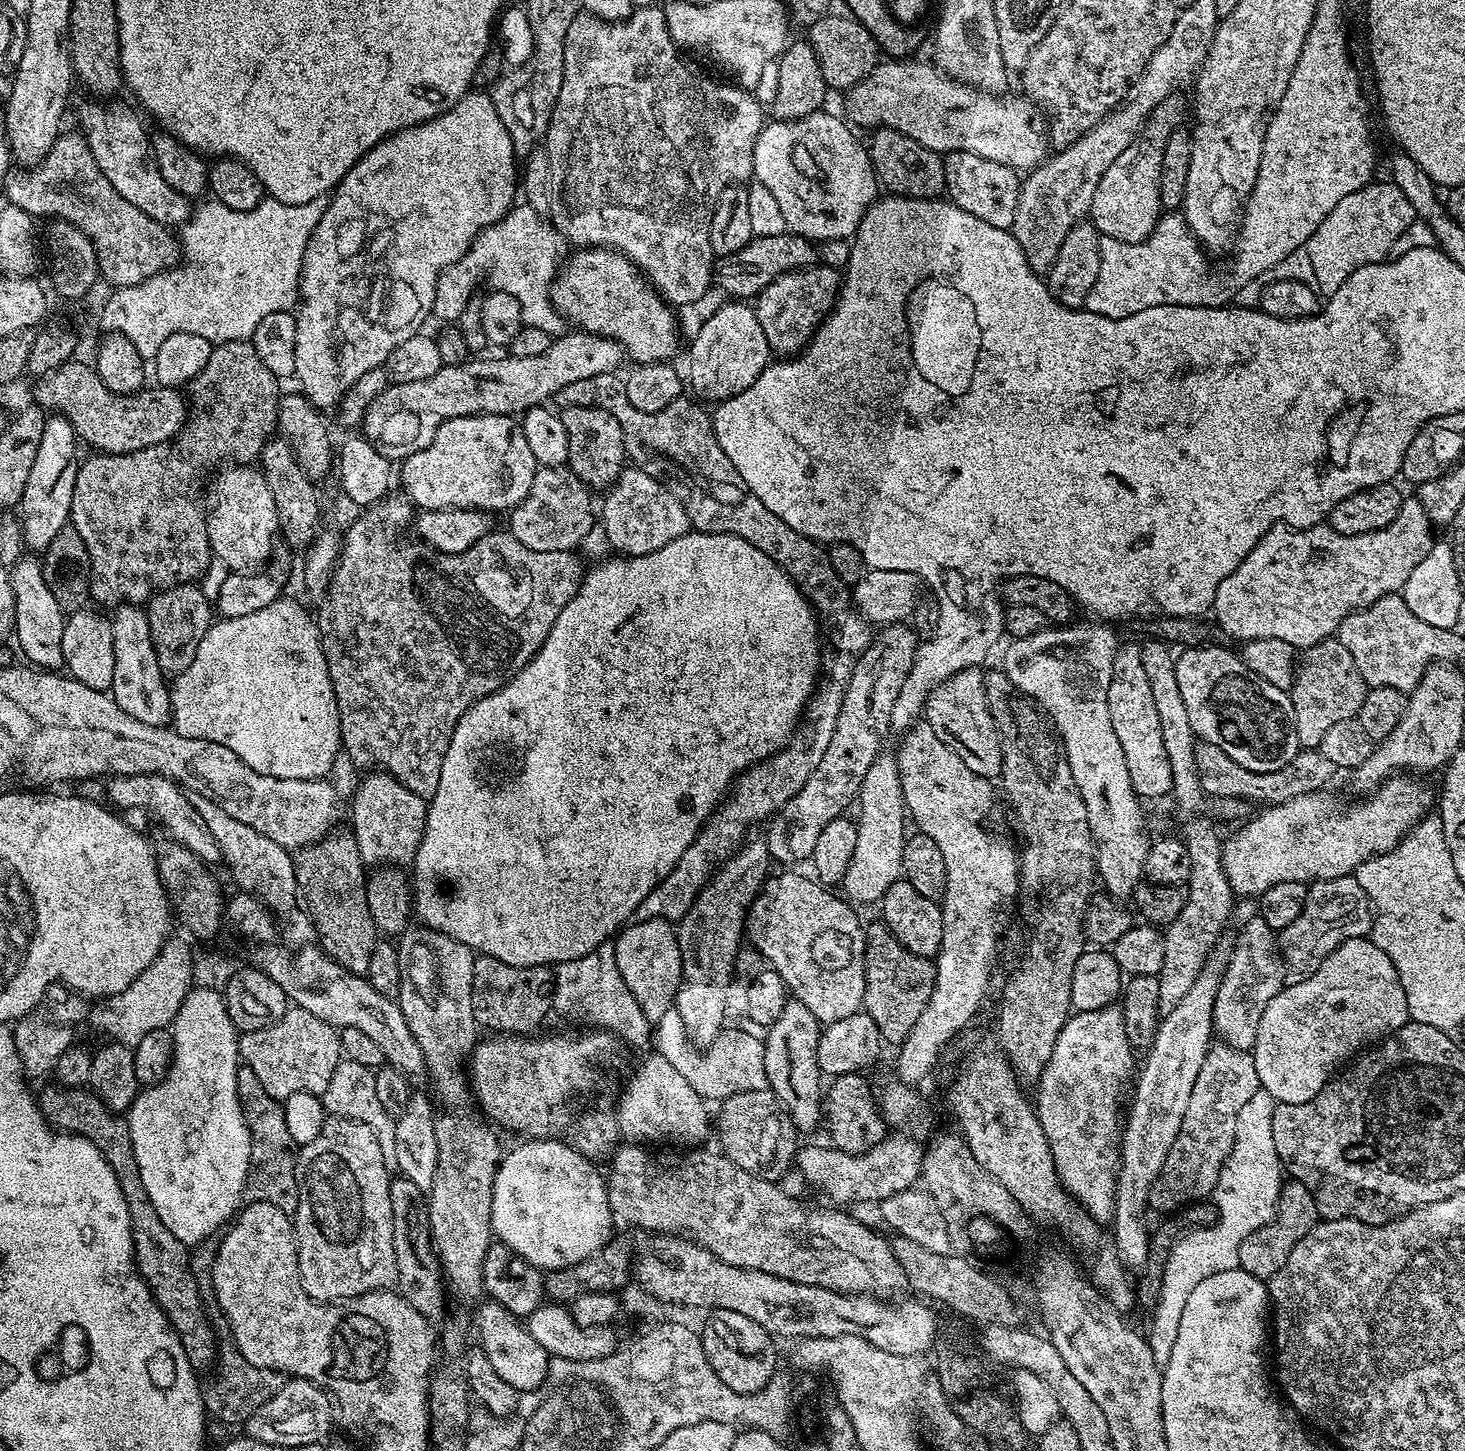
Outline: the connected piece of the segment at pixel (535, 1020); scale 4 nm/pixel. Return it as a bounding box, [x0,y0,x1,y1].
[473,956,553,1034]

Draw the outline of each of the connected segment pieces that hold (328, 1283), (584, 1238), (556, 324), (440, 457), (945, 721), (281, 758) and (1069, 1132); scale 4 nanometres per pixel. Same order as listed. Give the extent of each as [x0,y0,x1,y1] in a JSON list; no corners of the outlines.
[[294,1119,396,1302],[494,1139,614,1270],[432,202,566,338],[398,416,538,514],[922,667,1002,778],[170,598,341,780],[1034,1005,1134,1222]]

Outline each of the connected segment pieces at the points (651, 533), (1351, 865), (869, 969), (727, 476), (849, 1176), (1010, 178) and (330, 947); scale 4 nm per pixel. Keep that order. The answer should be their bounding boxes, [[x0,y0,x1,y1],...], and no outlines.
[[598,467,690,556],[1220,774,1434,898],[863,922,936,1046],[554,372,746,504],[794,1134,925,1206],[943,152,1021,229],[292,831,378,974]]

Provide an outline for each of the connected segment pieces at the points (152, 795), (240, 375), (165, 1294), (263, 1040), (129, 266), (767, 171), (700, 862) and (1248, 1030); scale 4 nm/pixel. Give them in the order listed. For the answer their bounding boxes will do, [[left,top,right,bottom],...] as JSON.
[[107,774,224,866],[70,340,282,606],[38,1087,218,1370],[239,1006,342,1102],[2,130,182,289],[752,110,878,242],[636,683,843,922],[1212,914,1286,1052]]

